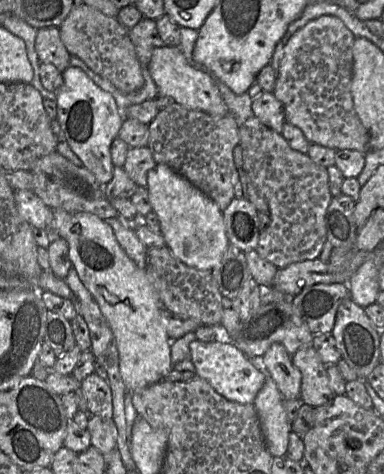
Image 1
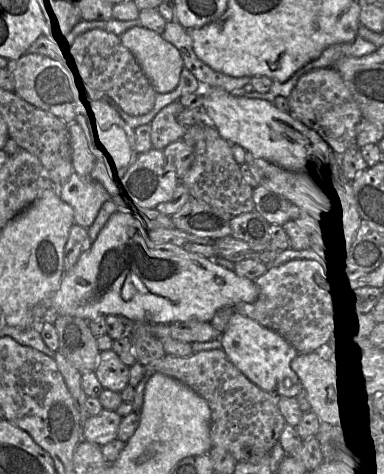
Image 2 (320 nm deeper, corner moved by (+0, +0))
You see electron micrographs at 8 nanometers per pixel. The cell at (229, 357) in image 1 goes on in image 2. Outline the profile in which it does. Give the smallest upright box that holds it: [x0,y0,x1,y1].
[219,313,301,398]

